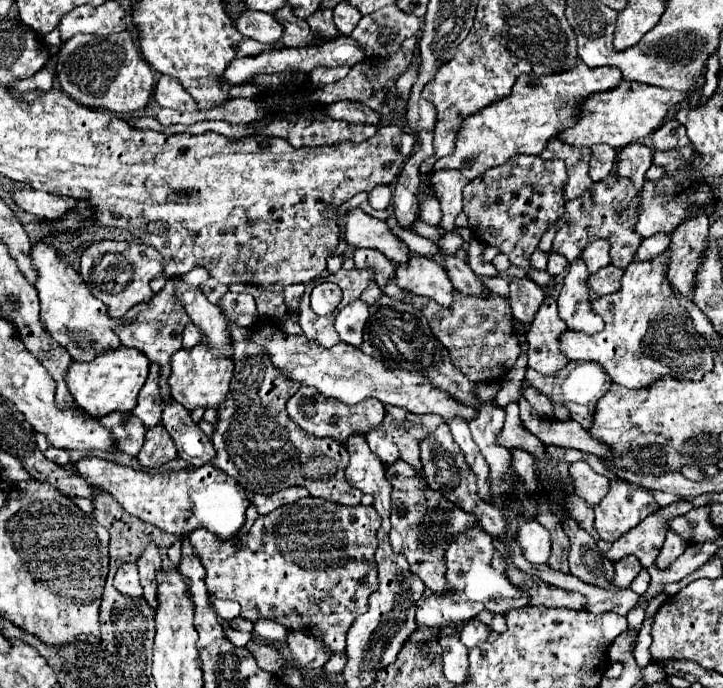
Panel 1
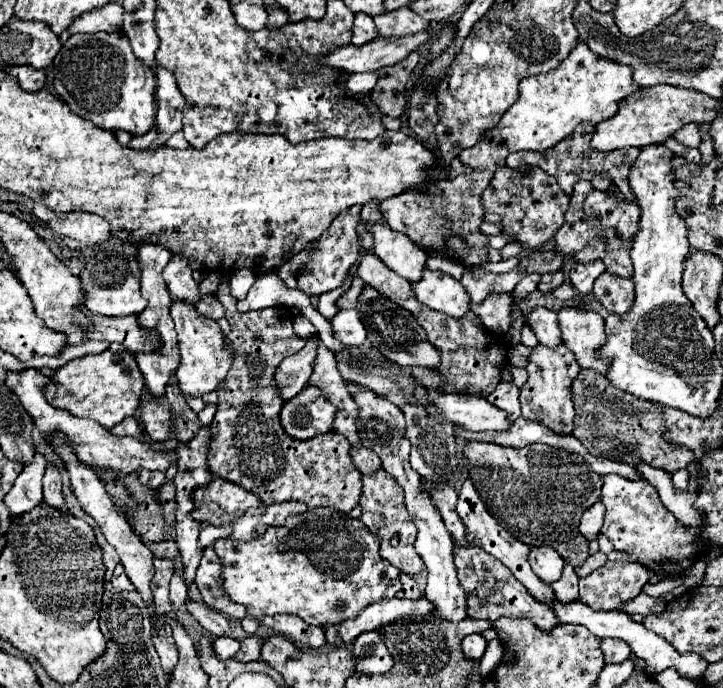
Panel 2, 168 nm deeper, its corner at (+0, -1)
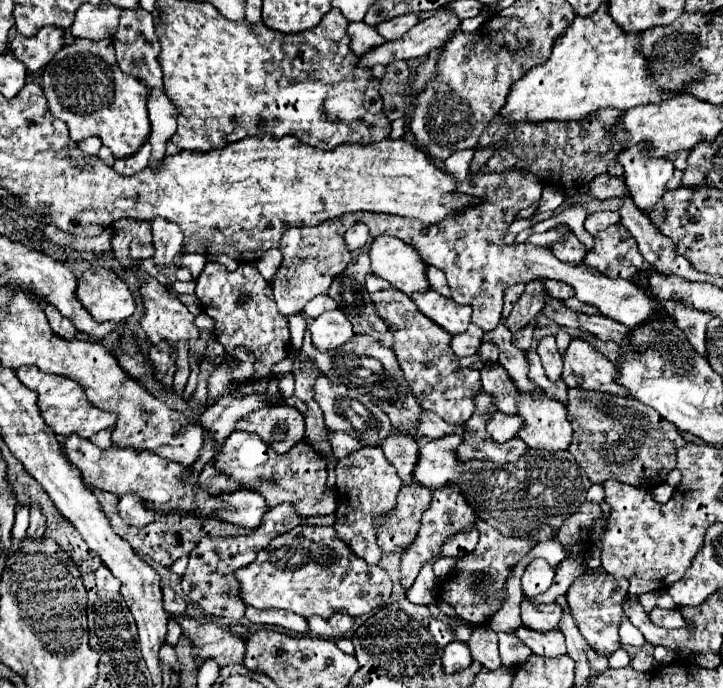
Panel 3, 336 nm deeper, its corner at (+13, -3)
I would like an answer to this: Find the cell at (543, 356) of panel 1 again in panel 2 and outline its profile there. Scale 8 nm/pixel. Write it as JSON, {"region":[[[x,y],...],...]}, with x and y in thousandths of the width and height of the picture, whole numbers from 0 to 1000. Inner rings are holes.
{"region":[[[746,500],[743,506],[737,506],[729,541],[732,552],[721,564],[721,605],[726,610],[748,613],[770,631],[790,631],[795,608],[795,593],[790,584],[790,558],[801,541],[801,529],[793,520],[793,512],[787,512],[781,500],[770,503],[768,509]]]}

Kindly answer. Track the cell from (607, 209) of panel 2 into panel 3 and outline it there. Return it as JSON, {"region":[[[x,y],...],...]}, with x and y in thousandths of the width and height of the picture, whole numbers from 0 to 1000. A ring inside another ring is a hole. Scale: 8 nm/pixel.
{"region":[[[846,326],[824,340],[822,360],[813,363],[808,384],[835,401],[871,407],[891,387],[891,375],[871,337],[860,326]]]}

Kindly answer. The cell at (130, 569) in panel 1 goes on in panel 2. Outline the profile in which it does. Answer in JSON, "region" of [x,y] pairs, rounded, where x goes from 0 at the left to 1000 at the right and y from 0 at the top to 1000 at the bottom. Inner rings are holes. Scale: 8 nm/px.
{"region":[[[167,820],[159,823],[159,831],[156,831],[156,840],[154,840],[154,849],[159,858],[187,858],[184,849],[176,843],[176,834],[173,828],[167,826]]]}

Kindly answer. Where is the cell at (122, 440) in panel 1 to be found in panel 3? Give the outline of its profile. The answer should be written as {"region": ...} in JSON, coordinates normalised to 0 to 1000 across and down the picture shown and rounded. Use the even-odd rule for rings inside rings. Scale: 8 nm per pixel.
{"region":[[[144,622],[144,625],[138,625],[136,631],[130,631],[124,640],[133,645],[133,648],[138,648],[138,651],[152,651],[155,648],[155,622]]]}

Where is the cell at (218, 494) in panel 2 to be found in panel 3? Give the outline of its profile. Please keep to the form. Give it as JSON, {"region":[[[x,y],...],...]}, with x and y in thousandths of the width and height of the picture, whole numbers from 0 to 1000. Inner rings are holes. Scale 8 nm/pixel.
{"region":[[[329,712],[329,715],[304,715],[302,718],[307,730],[313,730],[318,738],[304,738],[296,744],[296,753],[337,765],[337,767],[354,767],[371,741],[365,724],[360,718],[346,712]]]}

